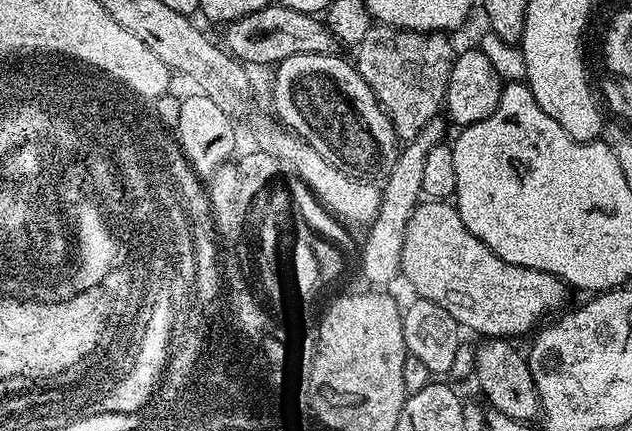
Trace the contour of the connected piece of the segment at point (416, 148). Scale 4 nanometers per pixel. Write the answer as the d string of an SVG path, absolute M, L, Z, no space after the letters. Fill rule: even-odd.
M438 116L430 120L417 138L408 141L402 151L400 151L397 162L394 163L393 170L386 177L385 186L382 185L380 191L380 202L378 214L371 222L367 231L365 244L361 246L361 270L368 285L385 288L395 278L398 279L402 268L400 266L403 257L404 236L408 230L408 224L412 220L415 208L420 203L423 187L422 176L425 166L426 155L429 154L435 145L442 143L446 139L447 122L444 117Z

